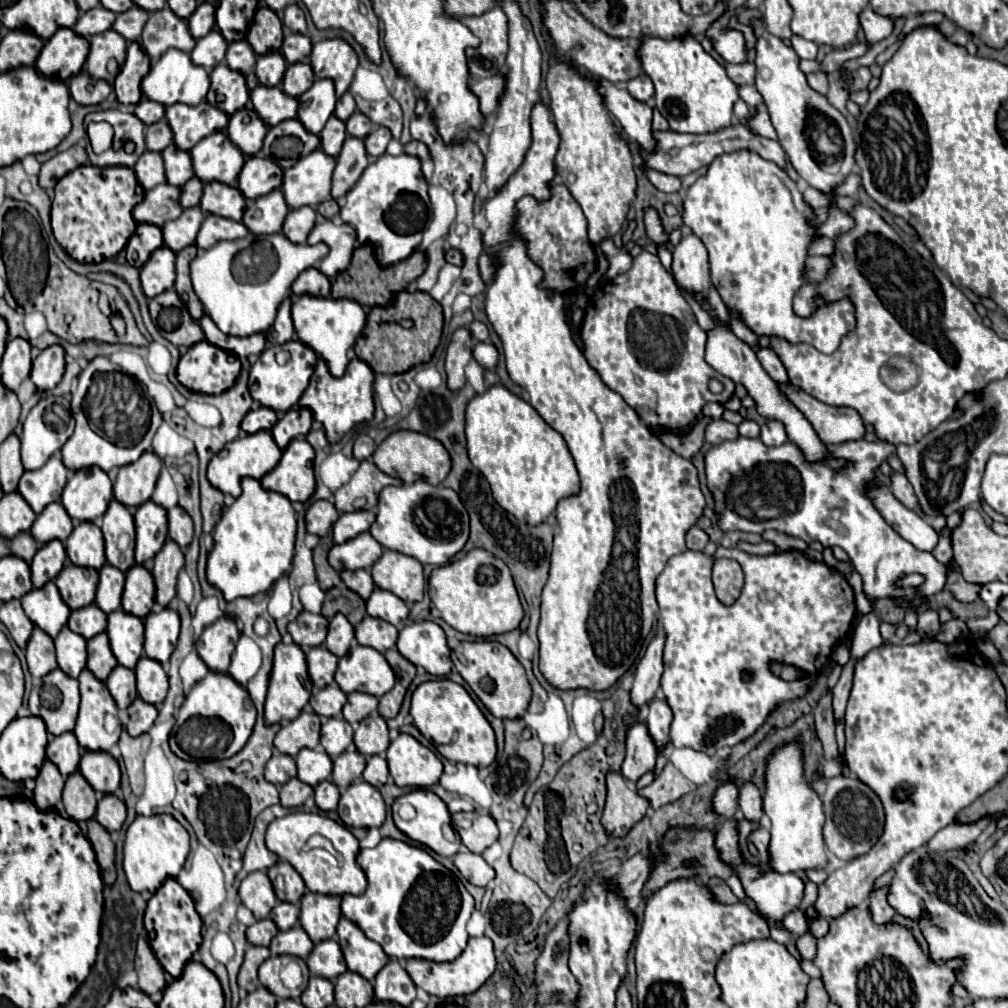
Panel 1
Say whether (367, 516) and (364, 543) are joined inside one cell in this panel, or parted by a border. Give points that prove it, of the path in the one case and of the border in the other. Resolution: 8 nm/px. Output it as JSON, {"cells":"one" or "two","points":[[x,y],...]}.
{"cells":"two","points":[[334,545],[344,544],[347,540],[352,540],[355,536],[358,536],[363,532],[369,531]]}

